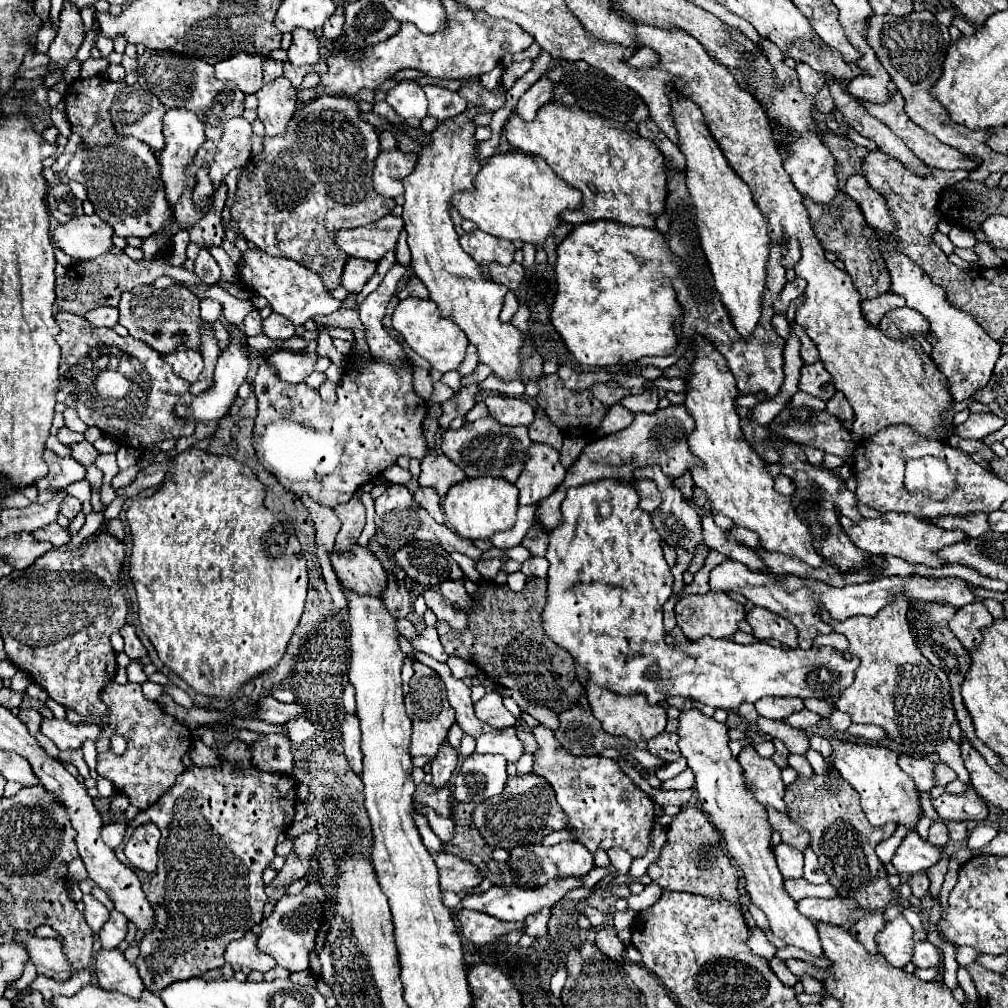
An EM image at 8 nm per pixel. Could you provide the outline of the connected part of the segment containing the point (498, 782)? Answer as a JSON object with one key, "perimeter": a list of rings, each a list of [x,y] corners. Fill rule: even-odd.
{"perimeter":[[[472,753],[462,761],[454,777],[454,797],[460,803],[482,803],[502,793],[506,783],[506,759],[502,755]]]}

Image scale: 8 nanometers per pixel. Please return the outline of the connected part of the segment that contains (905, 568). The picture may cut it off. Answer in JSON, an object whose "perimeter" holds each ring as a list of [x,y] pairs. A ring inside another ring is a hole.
{"perimeter":[[[884,557],[884,561],[886,561],[886,565],[884,565],[882,573],[886,573],[886,575],[900,575],[900,577],[904,577],[904,575],[916,573],[916,575],[930,575],[930,577],[934,577],[934,569],[924,567],[924,565],[908,565],[906,561],[896,559],[896,557]]]}

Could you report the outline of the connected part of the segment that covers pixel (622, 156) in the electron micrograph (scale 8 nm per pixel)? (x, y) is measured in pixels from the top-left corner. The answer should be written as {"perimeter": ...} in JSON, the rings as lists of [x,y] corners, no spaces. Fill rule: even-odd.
{"perimeter":[[[548,103],[544,105],[536,119],[532,123],[524,123],[516,113],[506,123],[506,137],[522,153],[540,155],[548,165],[552,165],[554,173],[564,179],[568,185],[580,189],[582,193],[582,207],[572,211],[562,211],[560,219],[572,225],[580,225],[586,221],[596,219],[608,219],[622,225],[642,225],[642,227],[654,227],[658,215],[664,211],[664,199],[666,199],[666,169],[664,169],[664,157],[660,149],[640,137],[638,133],[630,129],[618,129],[618,127],[606,127],[606,119],[582,111],[580,107],[562,107],[560,103]]]}

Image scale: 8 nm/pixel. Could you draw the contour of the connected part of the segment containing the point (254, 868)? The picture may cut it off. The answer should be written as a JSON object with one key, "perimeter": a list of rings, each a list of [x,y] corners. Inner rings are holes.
{"perimeter":[[[234,739],[234,741],[228,741],[222,749],[222,763],[220,767],[190,767],[186,769],[184,773],[180,773],[176,777],[176,783],[170,791],[166,791],[154,805],[150,805],[146,811],[142,811],[136,819],[146,819],[146,821],[152,821],[158,825],[158,829],[162,831],[162,837],[160,837],[160,847],[158,847],[158,869],[154,873],[136,873],[142,881],[142,891],[146,893],[148,901],[152,903],[154,907],[154,917],[156,917],[156,927],[152,933],[148,933],[148,937],[142,939],[142,947],[140,947],[140,955],[138,955],[138,961],[136,961],[136,967],[140,971],[140,977],[146,985],[148,991],[152,993],[158,993],[162,991],[166,985],[170,985],[172,981],[182,981],[182,979],[190,979],[190,977],[200,977],[202,973],[206,971],[212,971],[216,967],[222,967],[226,961],[224,961],[224,949],[230,941],[234,939],[240,939],[244,937],[244,933],[252,927],[256,927],[262,917],[264,917],[264,903],[266,903],[266,893],[264,893],[264,881],[262,881],[262,871],[268,867],[268,863],[274,859],[274,847],[276,847],[276,837],[280,833],[284,833],[292,821],[294,821],[294,815],[296,815],[296,781],[284,773],[264,773],[260,769],[256,769],[250,761],[250,749],[246,743]]]}

